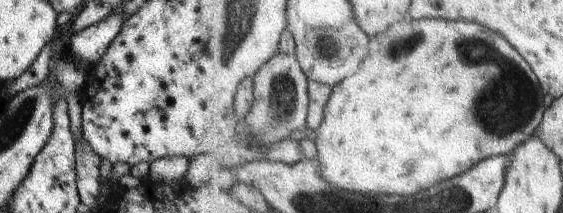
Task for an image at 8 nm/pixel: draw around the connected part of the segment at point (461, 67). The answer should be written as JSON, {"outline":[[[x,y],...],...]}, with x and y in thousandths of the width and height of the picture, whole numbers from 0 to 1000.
{"outline":[[[725,75],[721,94],[700,113],[682,150],[671,150],[659,169],[655,244],[643,291],[636,343],[618,357],[611,385],[590,408],[586,460],[575,507],[575,563],[568,601],[560,610],[556,657],[561,704],[561,751],[568,761],[568,817],[572,836],[597,873],[602,892],[615,892],[625,911],[650,920],[718,920],[732,925],[753,892],[782,864],[792,845],[828,817],[856,761],[877,732],[908,728],[924,676],[941,657],[954,629],[963,545],[970,526],[966,446],[957,366],[952,362],[941,300],[917,239],[917,225],[885,150],[874,150],[867,131],[831,99],[799,94],[737,94]]]}

